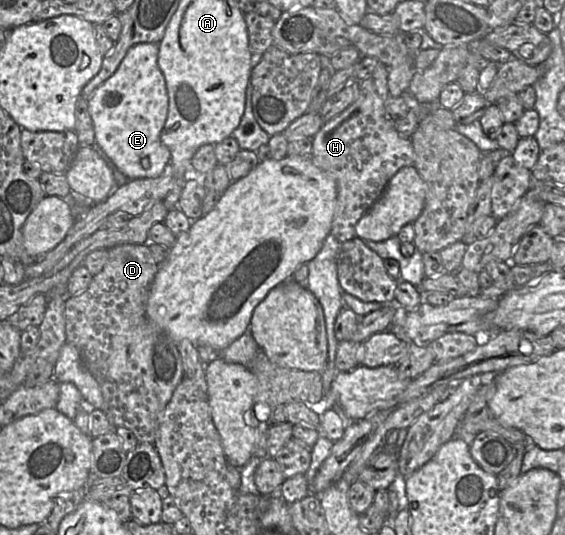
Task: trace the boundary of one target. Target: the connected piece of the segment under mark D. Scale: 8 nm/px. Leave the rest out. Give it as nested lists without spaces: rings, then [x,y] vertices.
[[[122,244],[108,251],[107,263],[93,276],[87,290],[65,301],[66,341],[76,347],[83,364],[101,387],[105,414],[112,425],[131,430],[139,443],[153,444],[160,414],[184,377],[182,360],[174,341],[146,314],[150,287],[159,269],[148,244]]]

